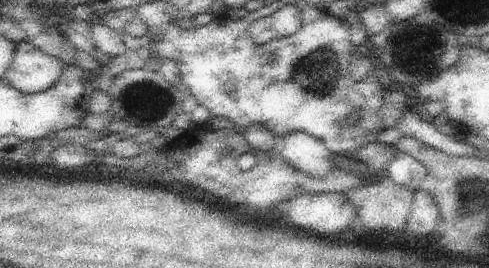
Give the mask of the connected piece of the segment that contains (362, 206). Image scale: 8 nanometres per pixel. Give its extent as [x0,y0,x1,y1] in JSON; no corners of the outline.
[345,177,415,231]

